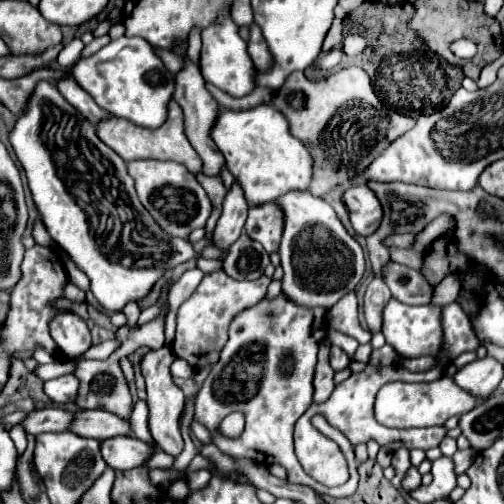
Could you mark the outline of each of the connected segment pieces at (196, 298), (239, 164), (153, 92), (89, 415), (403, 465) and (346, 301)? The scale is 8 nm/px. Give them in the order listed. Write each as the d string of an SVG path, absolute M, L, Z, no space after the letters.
M220 271L206 273L196 291L178 309L176 339L172 343L174 355L186 359L196 371L208 363L216 363L222 347L228 341L228 327L232 319L244 309L250 309L252 305L262 301L270 281L272 279L268 277L260 277L256 281L236 281Z
M258 105L248 111L222 109L212 139L224 153L230 173L244 189L248 205L262 205L290 191L310 191L314 161L306 145L292 137L286 117L272 105Z
M120 37L110 41L92 57L80 59L72 69L72 77L102 109L110 111L114 117L150 129L164 125L164 117L168 117L168 101L176 87L176 75L164 67L154 47L142 37Z
M94 409L94 411L78 411L76 421L72 423L72 431L84 437L104 441L116 435L132 435L132 425L130 419L122 419L102 409Z
M396 449L392 455L392 467L396 469L396 477L392 479L392 485L398 489L402 477L406 475L406 471L410 467L410 451L408 449Z
M354 293L344 295L332 309L330 309L330 325L350 337L354 337L360 345L370 343L370 331L364 331L358 323L358 300Z

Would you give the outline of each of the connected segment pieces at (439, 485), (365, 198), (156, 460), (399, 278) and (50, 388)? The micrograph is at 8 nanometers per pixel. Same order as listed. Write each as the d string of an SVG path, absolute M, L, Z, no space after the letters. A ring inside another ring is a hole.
M441 456L433 461L431 473L433 480L430 485L420 485L418 489L410 491L410 497L414 497L418 503L432 503L436 499L442 499L456 487L454 461L450 457Z
M366 185L350 187L342 193L342 203L348 209L350 223L358 235L372 235L382 221L382 207L378 197Z
M163 451L156 453L145 463L150 469L155 468L170 468L174 463L175 458L166 454Z
M390 263L384 269L386 285L400 303L406 305L428 305L434 297L434 287L414 269L408 269L398 263Z
M62 375L50 381L44 381L44 393L54 403L70 403L78 393L78 379L74 375Z

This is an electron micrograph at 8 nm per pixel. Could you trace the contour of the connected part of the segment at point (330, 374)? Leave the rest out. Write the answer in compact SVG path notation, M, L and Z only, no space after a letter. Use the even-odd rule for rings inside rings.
M322 341L320 351L318 351L316 375L314 375L314 401L316 403L326 401L334 389L334 371L328 363L328 351L330 351L330 343Z

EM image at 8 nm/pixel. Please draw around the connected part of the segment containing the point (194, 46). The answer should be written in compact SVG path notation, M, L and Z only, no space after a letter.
M192 29L190 35L188 37L188 48L187 48L187 55L189 59L199 66L200 63L200 50L202 46L201 41L201 31L200 29Z

